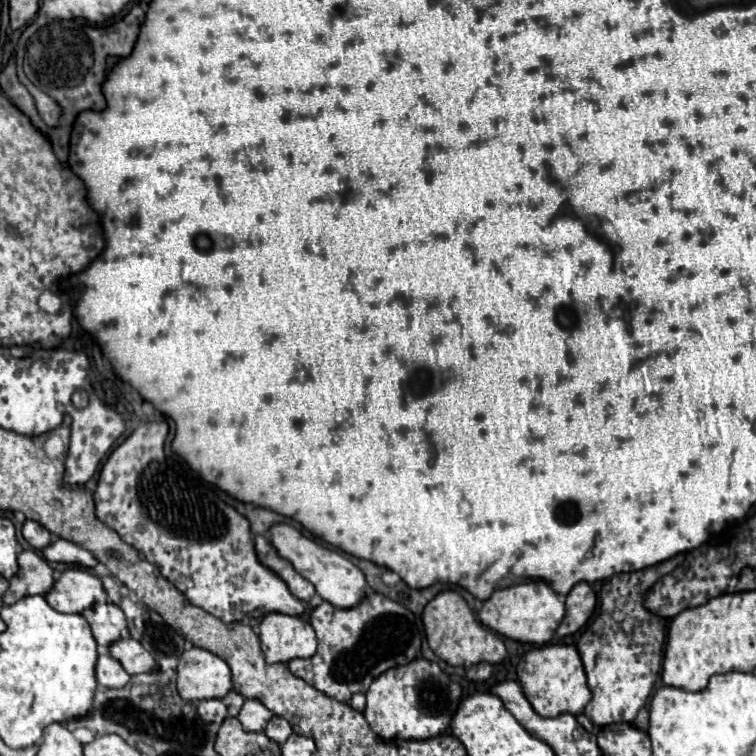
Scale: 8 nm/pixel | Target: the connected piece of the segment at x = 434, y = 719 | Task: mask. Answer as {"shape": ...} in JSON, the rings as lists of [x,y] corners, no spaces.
{"shape":[[[414,659],[412,663],[408,663],[404,667],[394,667],[392,671],[386,671],[372,683],[372,687],[366,693],[364,717],[368,719],[372,731],[386,741],[388,739],[430,739],[430,737],[436,737],[440,731],[444,731],[450,725],[452,715],[458,709],[460,697],[462,697],[460,685],[456,681],[452,681],[438,667],[438,663],[428,661],[428,659]]]}

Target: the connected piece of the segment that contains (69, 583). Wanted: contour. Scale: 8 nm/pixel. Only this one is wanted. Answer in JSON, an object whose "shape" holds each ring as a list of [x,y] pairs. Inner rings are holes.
{"shape":[[[66,569],[44,595],[48,605],[60,613],[82,613],[104,593],[102,581],[88,569]]]}

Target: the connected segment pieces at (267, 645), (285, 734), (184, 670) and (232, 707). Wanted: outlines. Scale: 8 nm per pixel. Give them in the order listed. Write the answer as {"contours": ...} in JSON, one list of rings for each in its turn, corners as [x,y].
{"contours":[[[[268,613],[259,625],[261,650],[268,663],[288,663],[296,657],[312,657],[316,653],[316,633],[302,617]]],[[[274,715],[274,717],[268,721],[268,727],[264,729],[264,733],[266,733],[272,741],[276,741],[276,743],[282,745],[282,743],[292,735],[292,727],[290,727],[290,723],[288,723],[284,717]]],[[[192,647],[178,659],[178,695],[184,701],[222,699],[232,689],[230,667],[214,653]]],[[[230,691],[222,701],[224,701],[224,705],[228,707],[228,713],[230,713],[232,717],[236,717],[236,715],[238,715],[238,711],[242,709],[244,697],[242,697],[240,693],[236,693],[236,691]]]]}

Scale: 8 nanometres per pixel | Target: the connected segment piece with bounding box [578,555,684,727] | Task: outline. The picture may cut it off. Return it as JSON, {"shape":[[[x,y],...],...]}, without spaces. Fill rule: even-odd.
{"shape":[[[678,555],[642,571],[618,573],[604,583],[600,591],[600,615],[592,621],[592,625],[578,641],[578,653],[584,663],[588,687],[592,691],[592,699],[586,705],[584,715],[594,725],[604,727],[610,723],[632,723],[636,713],[646,705],[662,665],[666,619],[646,611],[642,607],[642,599],[644,593],[662,575],[680,565],[682,559],[684,555]]]}

